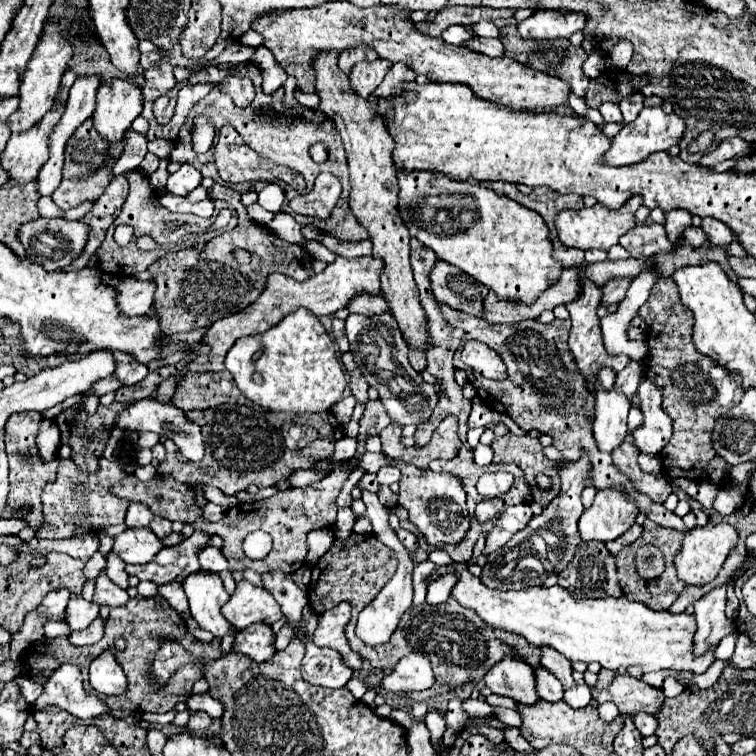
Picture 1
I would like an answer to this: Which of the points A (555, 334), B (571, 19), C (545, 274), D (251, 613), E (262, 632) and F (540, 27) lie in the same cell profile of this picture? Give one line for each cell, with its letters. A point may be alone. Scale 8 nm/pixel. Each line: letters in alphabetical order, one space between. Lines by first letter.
A
B F
C
D
E

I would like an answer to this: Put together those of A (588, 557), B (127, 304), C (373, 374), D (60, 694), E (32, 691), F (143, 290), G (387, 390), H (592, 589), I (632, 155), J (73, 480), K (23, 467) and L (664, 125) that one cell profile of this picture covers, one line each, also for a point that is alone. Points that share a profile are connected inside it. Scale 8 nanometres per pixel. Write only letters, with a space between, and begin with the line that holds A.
A H
B F
C G
D
E
I L
J
K

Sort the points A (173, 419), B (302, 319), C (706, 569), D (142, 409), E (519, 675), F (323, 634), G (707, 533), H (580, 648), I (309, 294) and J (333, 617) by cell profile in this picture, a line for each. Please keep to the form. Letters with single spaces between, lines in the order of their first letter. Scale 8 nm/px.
A D
B
C G
E
F J
H
I

